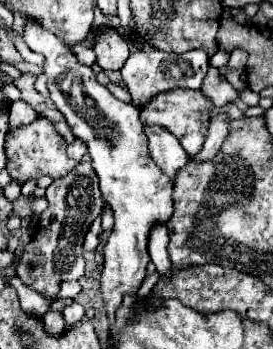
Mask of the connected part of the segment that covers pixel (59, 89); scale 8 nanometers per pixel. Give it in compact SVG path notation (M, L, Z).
M26 17L24 19L24 41L26 45L34 51L44 55L44 73L48 77L48 89L50 89L50 97L56 103L56 107L60 109L60 113L66 117L66 123L70 127L70 131L82 139L92 155L92 167L100 179L100 191L104 201L110 205L114 211L114 227L112 235L104 247L104 265L106 269L102 269L102 299L104 299L104 307L108 311L108 321L110 321L110 329L114 325L114 315L116 309L122 305L122 299L126 295L136 299L136 309L140 309L140 297L138 297L138 289L144 281L146 275L146 265L148 265L148 231L154 223L164 223L170 219L172 211L174 211L174 203L172 203L172 183L170 179L156 167L156 163L150 159L148 153L148 143L146 143L146 133L144 133L144 125L138 117L138 109L132 103L122 103L118 101L104 85L100 85L96 81L96 73L92 71L90 65L82 65L78 63L76 55L70 51L70 47L66 43L62 43L62 39L58 39L54 33L46 31L36 19Z

